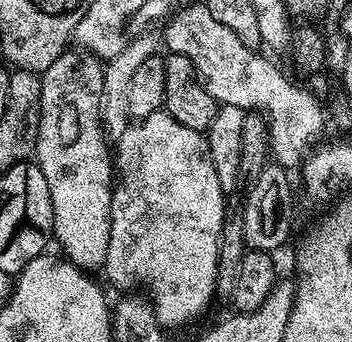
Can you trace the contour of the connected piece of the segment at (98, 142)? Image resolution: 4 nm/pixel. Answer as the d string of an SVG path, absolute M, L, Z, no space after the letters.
M65 51L40 77L40 126L34 154L35 164L46 175L50 187L50 203L54 207L55 244L60 244L63 256L85 271L104 268L106 247L110 247L110 215L112 214L112 187L114 184L114 157L100 123L102 75L104 66L99 57L83 51Z

